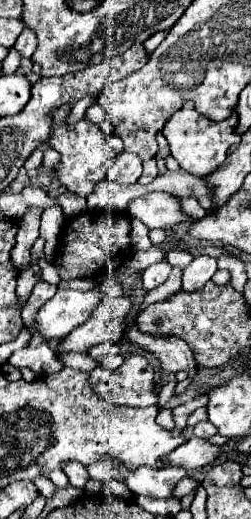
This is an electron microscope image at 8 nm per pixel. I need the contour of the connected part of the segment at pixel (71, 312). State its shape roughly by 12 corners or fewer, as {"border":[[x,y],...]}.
{"border":[[59,289],[37,313],[45,339],[61,339],[103,301],[103,289]]}

